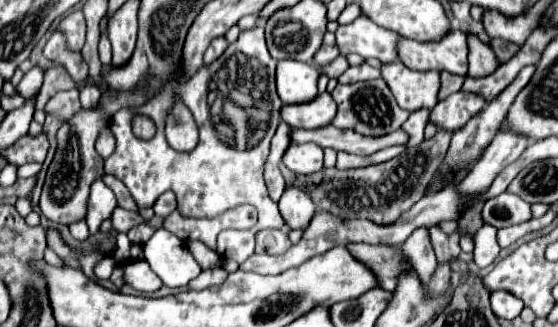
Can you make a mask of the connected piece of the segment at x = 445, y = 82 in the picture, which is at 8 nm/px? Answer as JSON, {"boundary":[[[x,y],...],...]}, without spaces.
{"boundary":[[[442,71],[442,73],[440,73],[440,81],[442,81],[440,99],[446,99],[450,93],[460,91],[460,87],[462,87],[462,83],[464,83],[464,77],[454,75],[454,73],[448,73],[448,71]]]}

